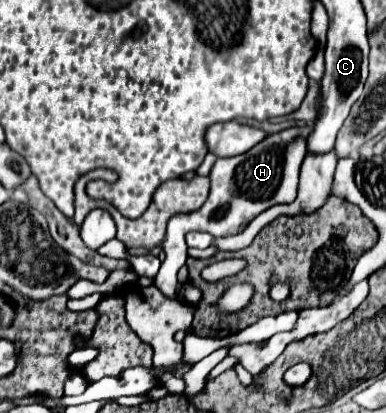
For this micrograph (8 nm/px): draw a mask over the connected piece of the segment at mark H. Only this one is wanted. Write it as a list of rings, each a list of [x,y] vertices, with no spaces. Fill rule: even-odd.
[[[315,121],[305,127],[289,127],[279,133],[267,135],[263,143],[257,143],[251,151],[227,159],[217,159],[211,169],[211,193],[209,199],[203,203],[201,209],[191,211],[187,215],[173,215],[167,225],[167,239],[163,241],[165,261],[155,277],[155,287],[167,295],[175,297],[179,291],[177,271],[185,265],[188,258],[187,245],[205,249],[211,245],[213,237],[227,237],[239,233],[255,215],[261,211],[277,205],[277,203],[291,203],[297,195],[297,181],[299,181],[299,167],[307,153],[307,135],[311,135],[311,127]],[[189,231],[205,231],[205,233],[189,233]],[[185,239],[187,239],[187,244]]]

